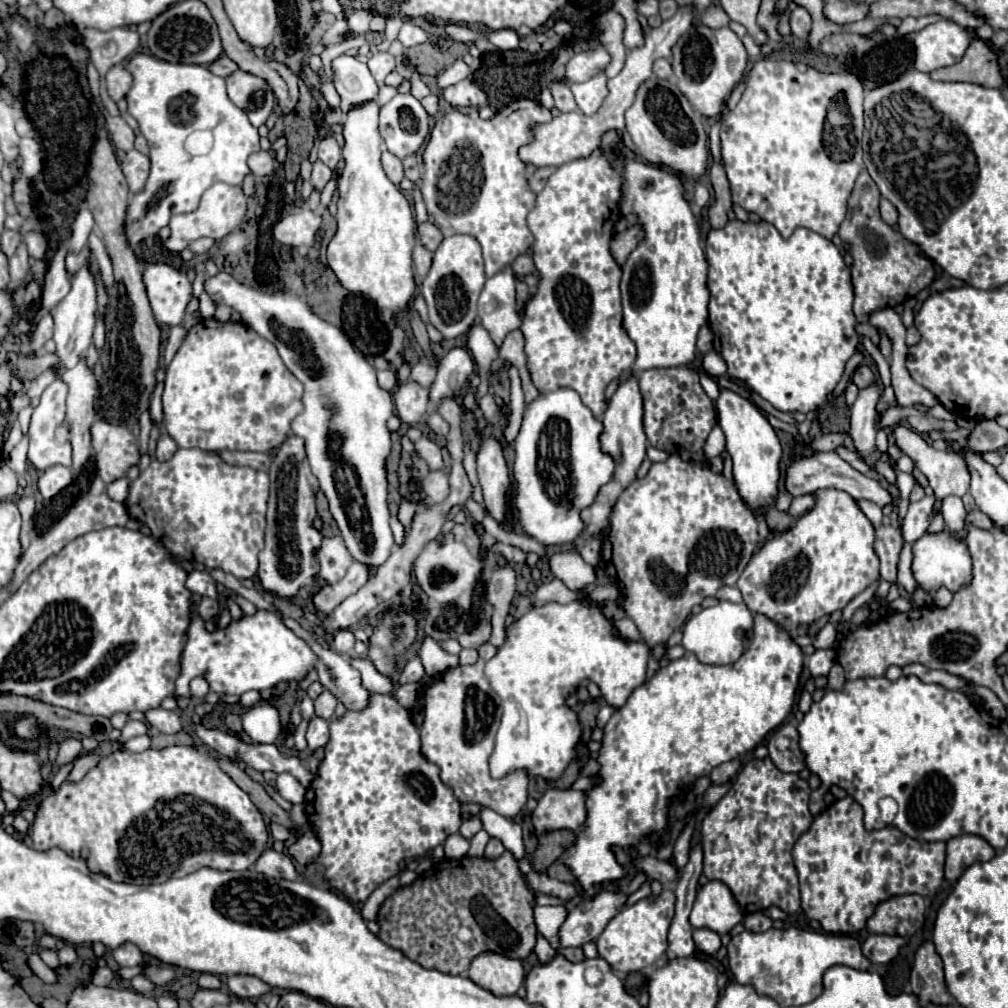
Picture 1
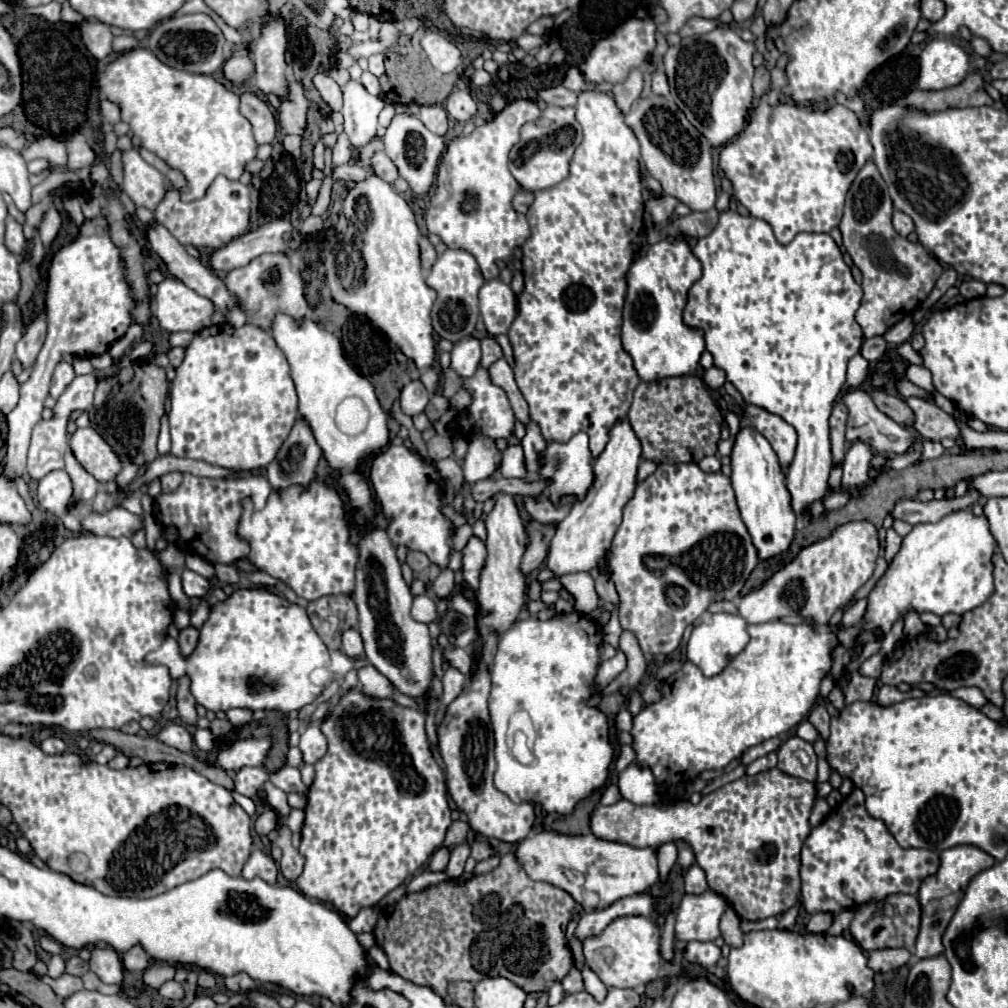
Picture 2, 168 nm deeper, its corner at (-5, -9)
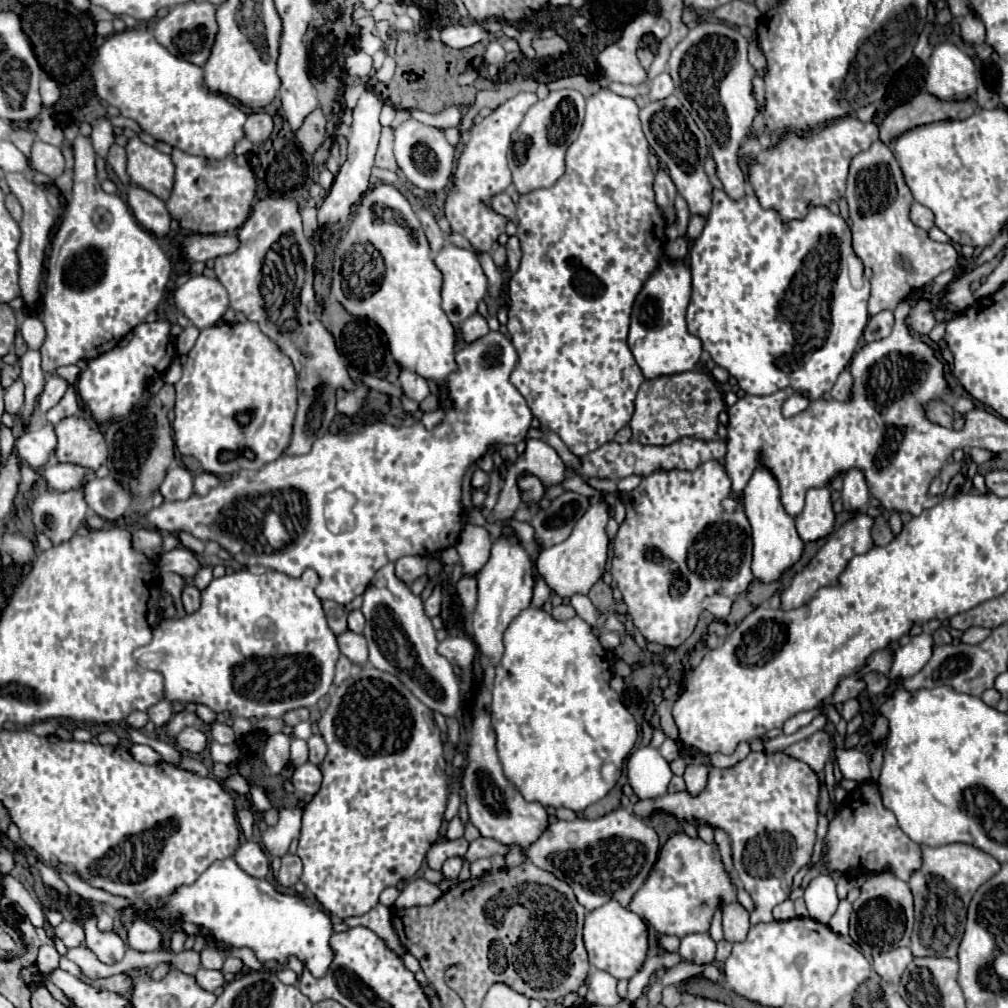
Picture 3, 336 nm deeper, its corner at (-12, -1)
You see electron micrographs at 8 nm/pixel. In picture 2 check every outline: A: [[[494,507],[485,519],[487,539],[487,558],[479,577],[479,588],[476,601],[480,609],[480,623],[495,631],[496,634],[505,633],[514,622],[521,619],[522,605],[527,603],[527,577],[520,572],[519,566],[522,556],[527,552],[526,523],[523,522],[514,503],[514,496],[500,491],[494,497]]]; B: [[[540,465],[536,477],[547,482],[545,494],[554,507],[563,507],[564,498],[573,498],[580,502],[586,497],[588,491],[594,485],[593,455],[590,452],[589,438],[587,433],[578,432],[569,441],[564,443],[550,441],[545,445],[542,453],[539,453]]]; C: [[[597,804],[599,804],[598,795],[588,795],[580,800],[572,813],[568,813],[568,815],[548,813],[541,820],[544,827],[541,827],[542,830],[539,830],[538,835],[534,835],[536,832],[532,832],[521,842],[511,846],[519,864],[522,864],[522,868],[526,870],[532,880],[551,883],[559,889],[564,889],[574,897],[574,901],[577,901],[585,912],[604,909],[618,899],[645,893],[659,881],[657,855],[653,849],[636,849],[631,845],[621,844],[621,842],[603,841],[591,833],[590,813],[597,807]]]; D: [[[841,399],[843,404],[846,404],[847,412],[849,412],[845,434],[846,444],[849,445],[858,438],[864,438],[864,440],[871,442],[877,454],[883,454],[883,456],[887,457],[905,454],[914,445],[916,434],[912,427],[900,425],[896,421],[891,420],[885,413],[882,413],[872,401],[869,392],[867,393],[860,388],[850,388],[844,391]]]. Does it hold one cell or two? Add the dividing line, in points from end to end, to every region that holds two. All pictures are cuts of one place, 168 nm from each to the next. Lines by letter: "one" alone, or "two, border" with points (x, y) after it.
A: one
B: one
C: two, border (541, 830), (571, 835), (590, 833)
D: one

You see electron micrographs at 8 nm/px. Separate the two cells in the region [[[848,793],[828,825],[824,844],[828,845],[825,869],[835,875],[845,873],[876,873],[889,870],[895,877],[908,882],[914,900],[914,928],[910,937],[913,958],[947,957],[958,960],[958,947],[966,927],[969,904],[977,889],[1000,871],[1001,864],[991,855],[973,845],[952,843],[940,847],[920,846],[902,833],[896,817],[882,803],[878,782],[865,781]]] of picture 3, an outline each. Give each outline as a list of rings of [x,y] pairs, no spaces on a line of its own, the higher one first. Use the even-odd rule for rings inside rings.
[[[865,781],[848,793],[828,825],[824,844],[828,845],[825,869],[835,875],[876,873],[889,870],[908,882],[911,873],[921,867],[920,845],[902,833],[896,817],[882,803],[878,782]]]
[[[952,843],[940,847],[920,846],[921,867],[911,873],[908,885],[914,900],[914,928],[910,937],[913,958],[947,957],[958,960],[958,947],[966,927],[969,904],[977,889],[1000,871],[1001,864],[991,855],[973,845]]]

